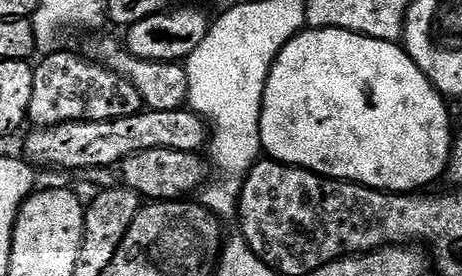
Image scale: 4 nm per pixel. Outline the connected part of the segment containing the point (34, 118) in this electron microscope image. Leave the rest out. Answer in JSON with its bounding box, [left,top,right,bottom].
[27,52,144,126]

